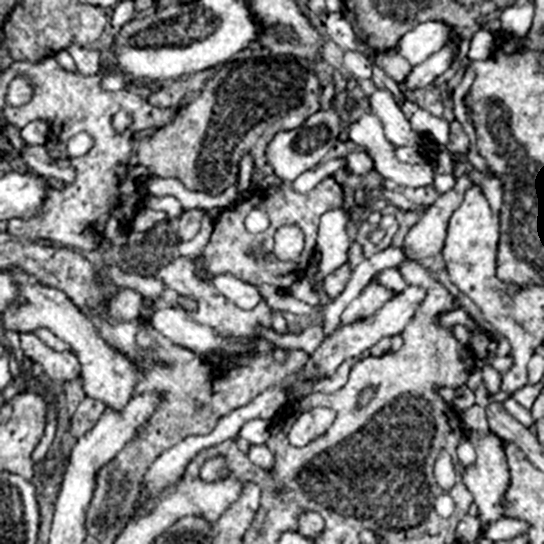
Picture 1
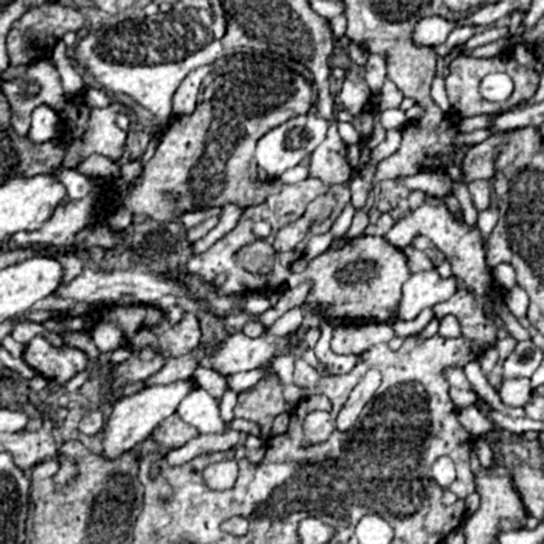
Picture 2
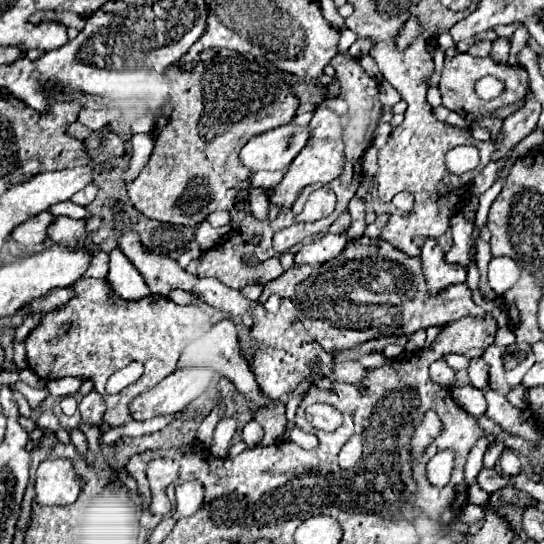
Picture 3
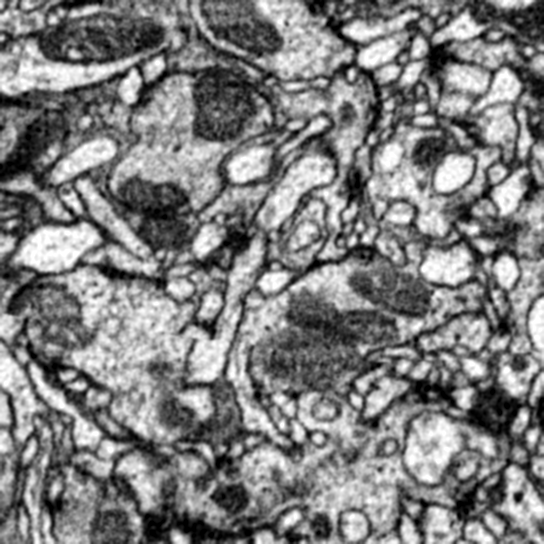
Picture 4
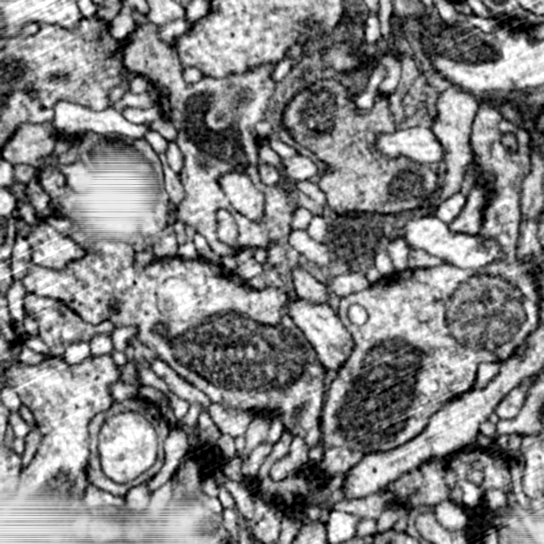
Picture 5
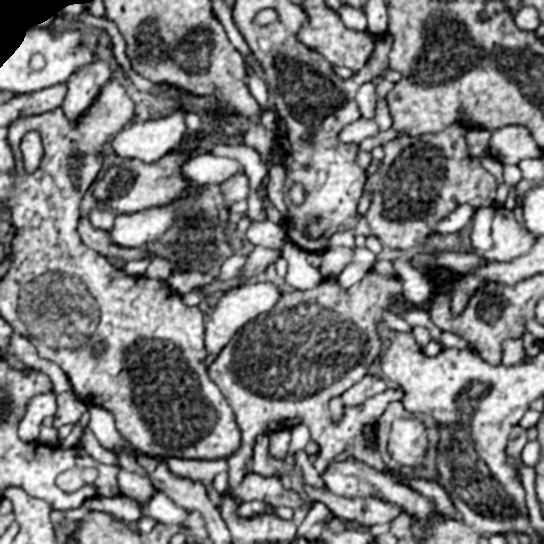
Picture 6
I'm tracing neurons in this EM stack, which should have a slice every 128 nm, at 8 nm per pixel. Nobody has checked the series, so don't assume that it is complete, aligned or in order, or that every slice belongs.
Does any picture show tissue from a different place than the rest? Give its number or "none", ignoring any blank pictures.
none

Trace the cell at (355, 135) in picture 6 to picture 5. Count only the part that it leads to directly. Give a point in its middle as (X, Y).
(163, 126)

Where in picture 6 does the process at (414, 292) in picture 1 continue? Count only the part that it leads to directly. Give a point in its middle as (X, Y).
(511, 239)

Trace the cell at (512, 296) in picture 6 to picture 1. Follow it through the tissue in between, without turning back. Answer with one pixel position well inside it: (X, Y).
(356, 478)

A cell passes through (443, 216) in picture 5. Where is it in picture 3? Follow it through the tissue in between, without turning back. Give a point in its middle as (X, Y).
(84, 198)

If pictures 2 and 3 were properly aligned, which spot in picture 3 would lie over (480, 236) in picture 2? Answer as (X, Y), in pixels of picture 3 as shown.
(477, 235)

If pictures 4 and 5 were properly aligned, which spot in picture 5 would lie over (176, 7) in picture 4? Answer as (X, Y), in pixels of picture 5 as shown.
(357, 8)

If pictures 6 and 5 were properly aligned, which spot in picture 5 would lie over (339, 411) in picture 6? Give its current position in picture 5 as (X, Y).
(204, 411)

